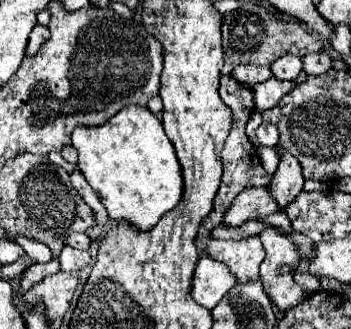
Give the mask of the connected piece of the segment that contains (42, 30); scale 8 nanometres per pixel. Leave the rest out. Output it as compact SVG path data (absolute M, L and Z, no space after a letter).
M35 25L35 29L29 35L29 45L27 45L27 57L37 55L37 49L41 49L41 45L47 41L49 37L49 29L43 25Z

